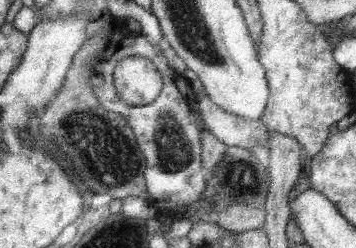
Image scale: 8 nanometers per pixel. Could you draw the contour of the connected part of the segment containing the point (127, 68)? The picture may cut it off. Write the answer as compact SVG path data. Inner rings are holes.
M143 56L125 58L115 66L114 75L118 93L132 107L154 103L164 90L158 67Z

